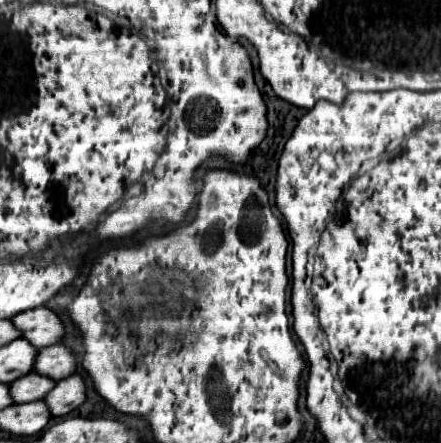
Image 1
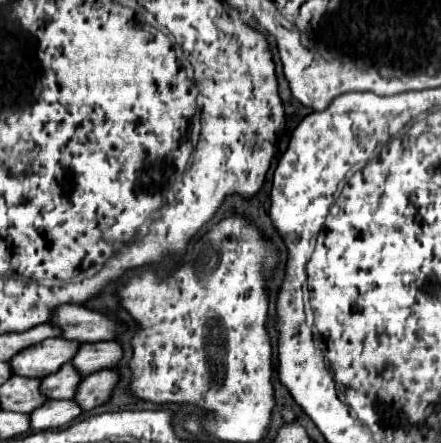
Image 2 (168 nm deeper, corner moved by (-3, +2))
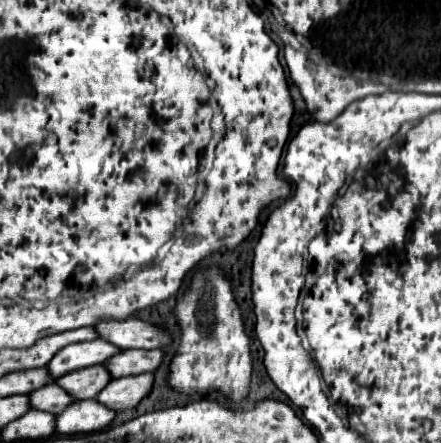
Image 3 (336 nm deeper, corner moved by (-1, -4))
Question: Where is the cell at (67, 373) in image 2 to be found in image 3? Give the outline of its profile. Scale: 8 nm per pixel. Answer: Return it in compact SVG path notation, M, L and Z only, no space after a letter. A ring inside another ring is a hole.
M92 365L88 369L84 367L78 371L66 373L56 383L76 399L92 399L110 383L110 379L112 377L104 365Z

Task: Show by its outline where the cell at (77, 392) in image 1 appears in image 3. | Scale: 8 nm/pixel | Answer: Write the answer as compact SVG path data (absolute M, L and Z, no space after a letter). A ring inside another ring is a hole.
M154 373L112 379L100 391L100 395L96 399L114 411L134 409L150 393L152 383L154 383Z

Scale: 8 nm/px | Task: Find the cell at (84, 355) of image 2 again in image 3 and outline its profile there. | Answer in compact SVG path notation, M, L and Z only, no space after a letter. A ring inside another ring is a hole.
M126 349L120 355L114 355L106 361L106 367L112 377L124 377L124 375L140 375L148 371L156 371L164 359L162 349Z

